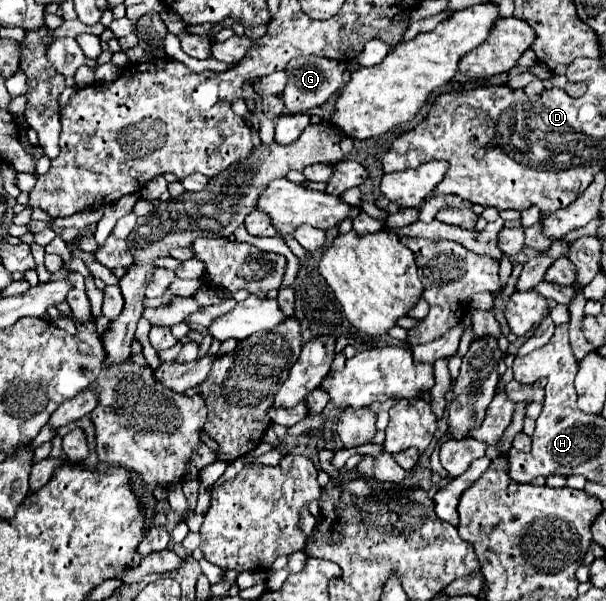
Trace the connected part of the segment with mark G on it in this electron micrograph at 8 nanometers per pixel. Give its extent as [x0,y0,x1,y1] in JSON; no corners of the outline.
[282,56,346,114]

